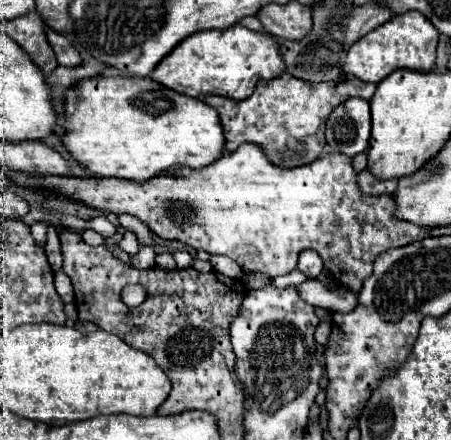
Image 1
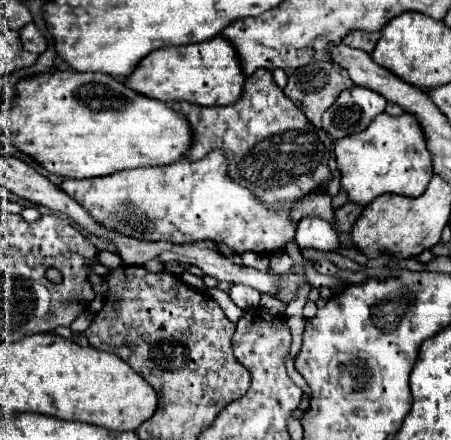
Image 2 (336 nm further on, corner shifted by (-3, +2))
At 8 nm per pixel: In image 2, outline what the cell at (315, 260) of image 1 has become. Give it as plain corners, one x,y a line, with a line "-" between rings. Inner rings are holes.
307,216
307,218
299,220
295,242
299,244
299,248
333,252
339,248
339,234
335,232
335,228
329,222

